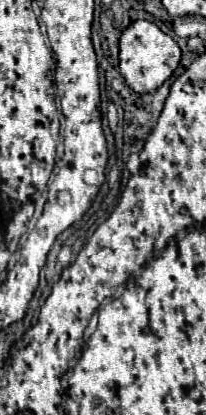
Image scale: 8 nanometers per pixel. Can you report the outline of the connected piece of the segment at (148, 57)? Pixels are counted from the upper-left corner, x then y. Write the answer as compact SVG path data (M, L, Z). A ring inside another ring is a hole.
M134 21L130 27L126 27L120 35L118 47L120 47L120 73L126 79L126 85L136 93L156 91L180 63L178 43L166 33L162 33L152 21Z

